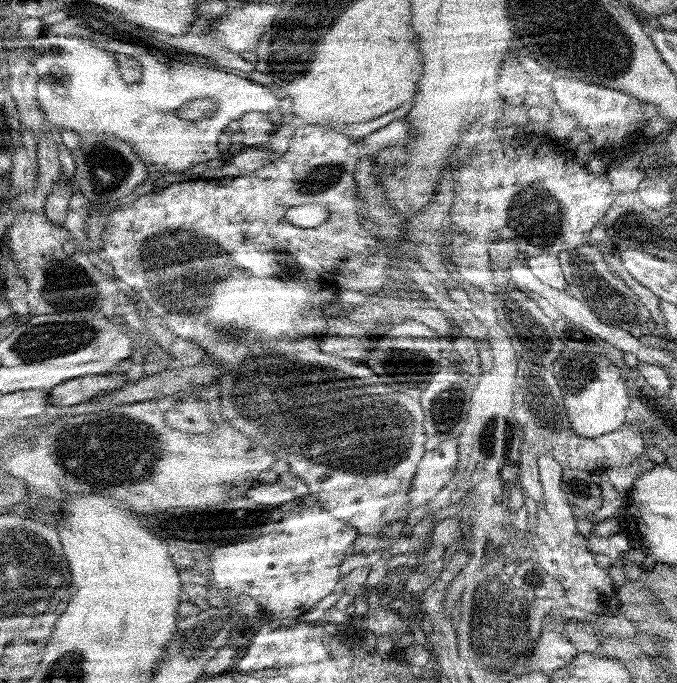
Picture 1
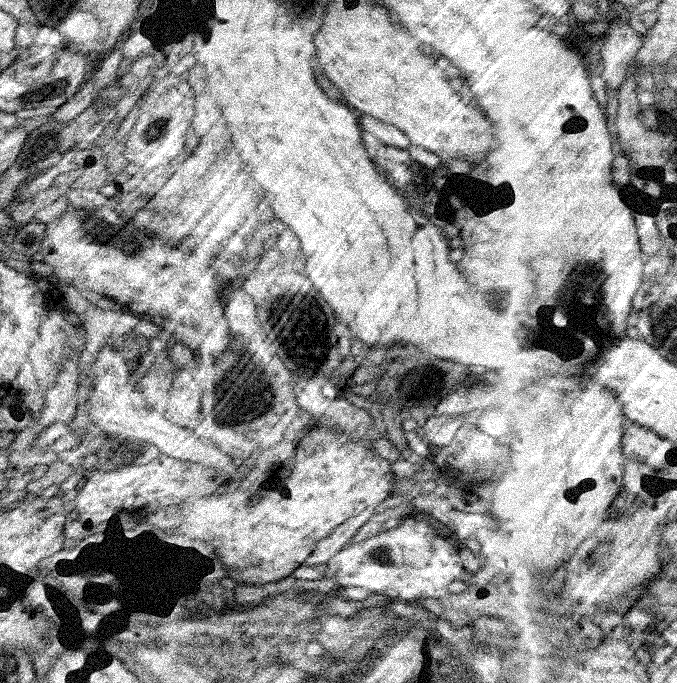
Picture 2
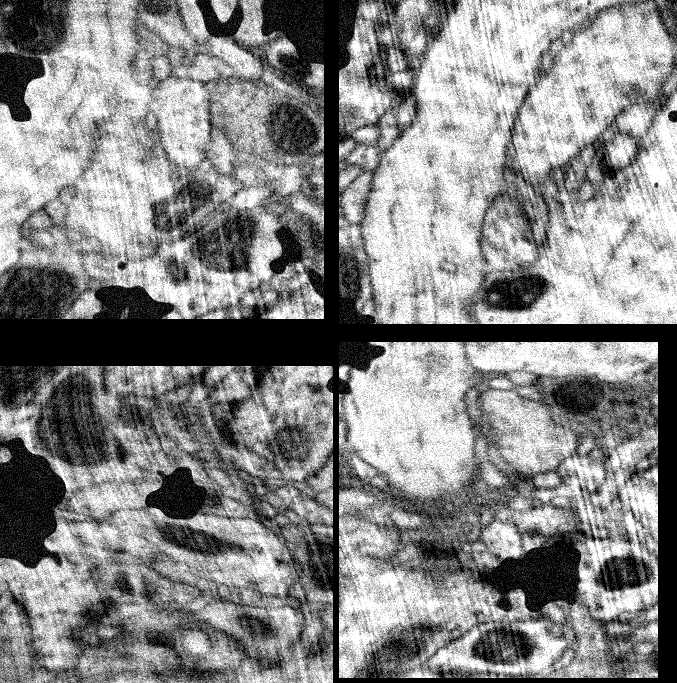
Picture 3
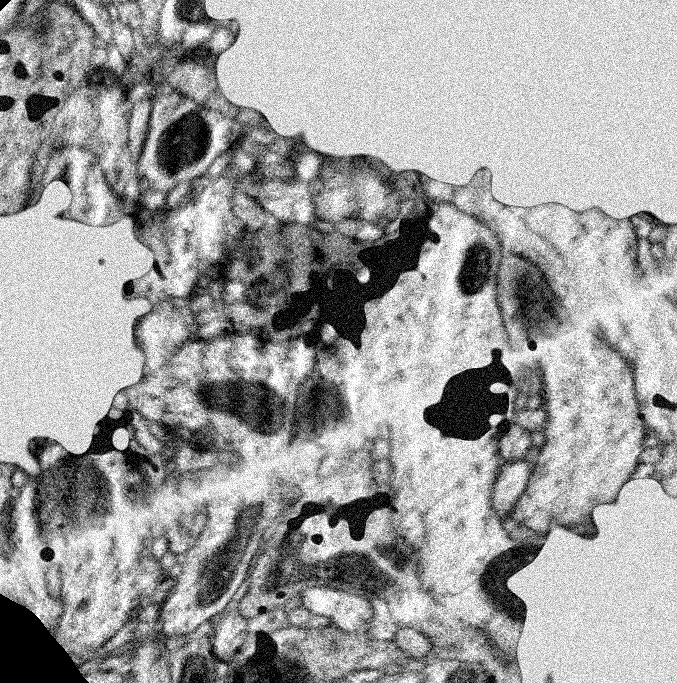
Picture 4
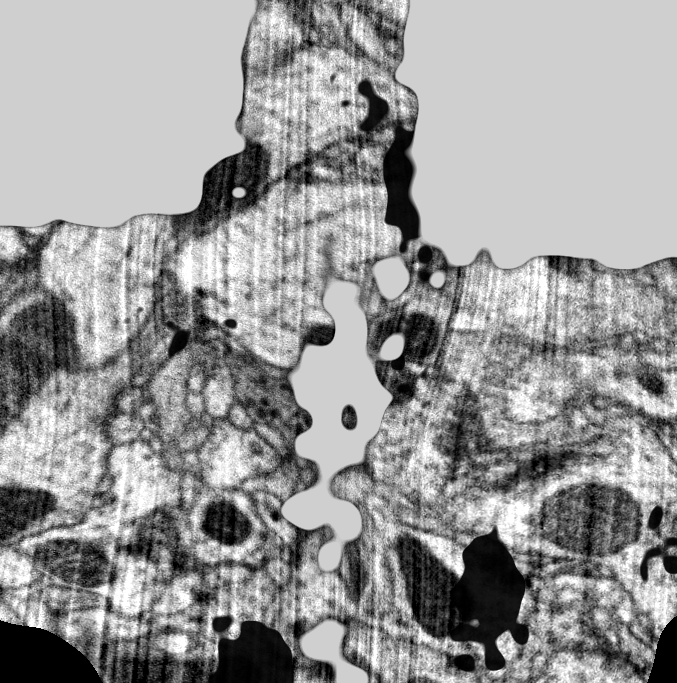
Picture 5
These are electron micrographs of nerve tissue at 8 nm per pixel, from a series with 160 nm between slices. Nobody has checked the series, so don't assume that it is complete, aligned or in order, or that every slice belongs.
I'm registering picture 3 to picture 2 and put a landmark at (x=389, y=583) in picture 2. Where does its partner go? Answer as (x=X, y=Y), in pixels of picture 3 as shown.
(x=614, y=603)

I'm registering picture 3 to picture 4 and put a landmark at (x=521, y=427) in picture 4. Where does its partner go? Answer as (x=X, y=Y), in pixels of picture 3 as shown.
(x=608, y=153)

